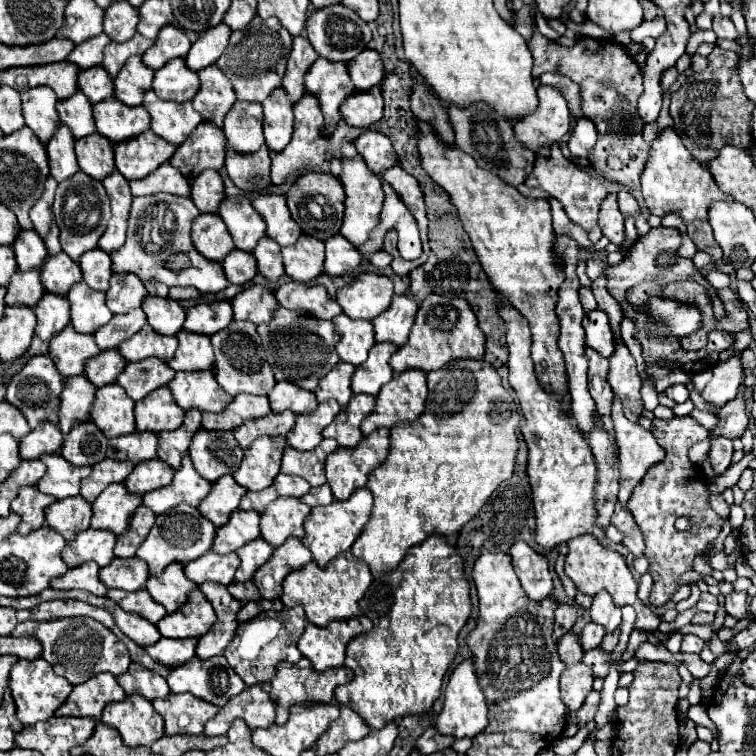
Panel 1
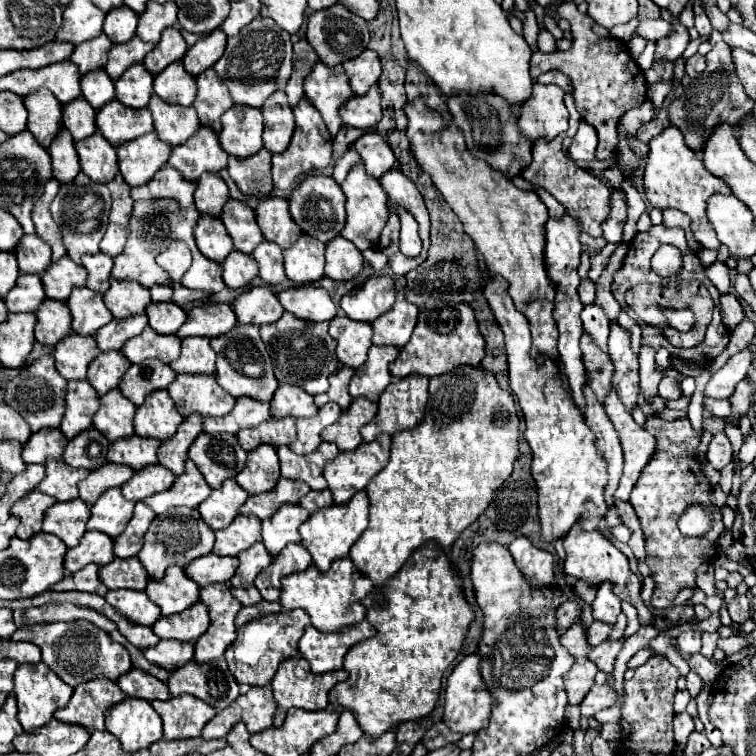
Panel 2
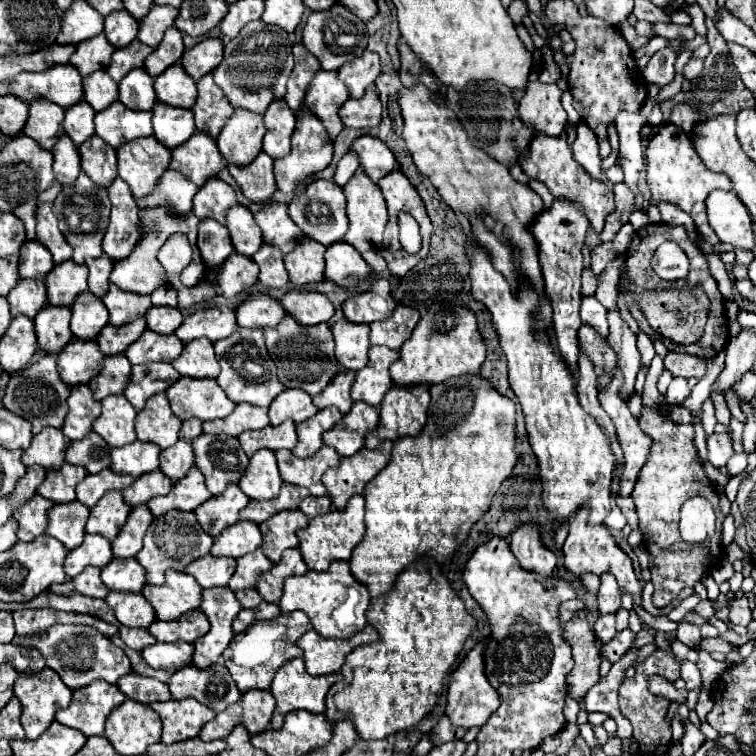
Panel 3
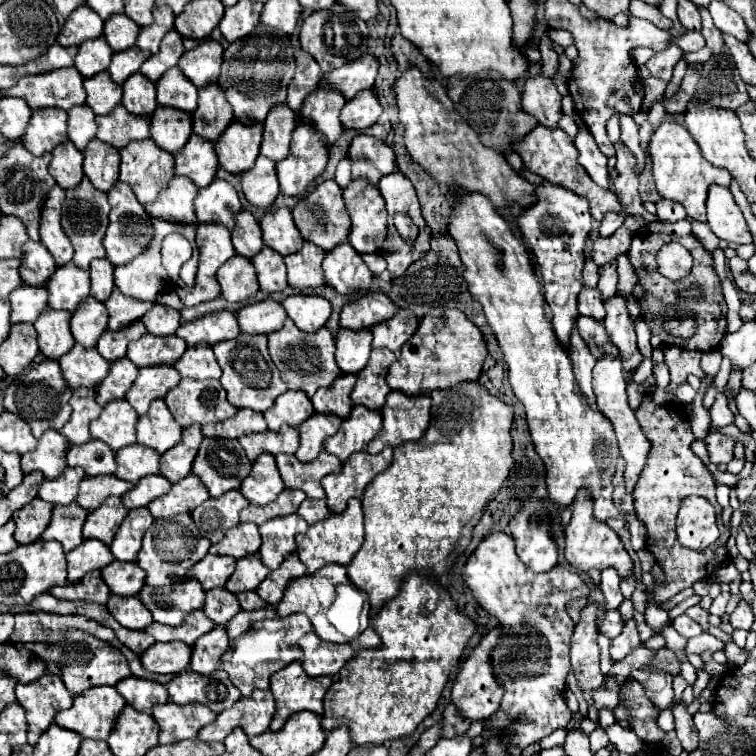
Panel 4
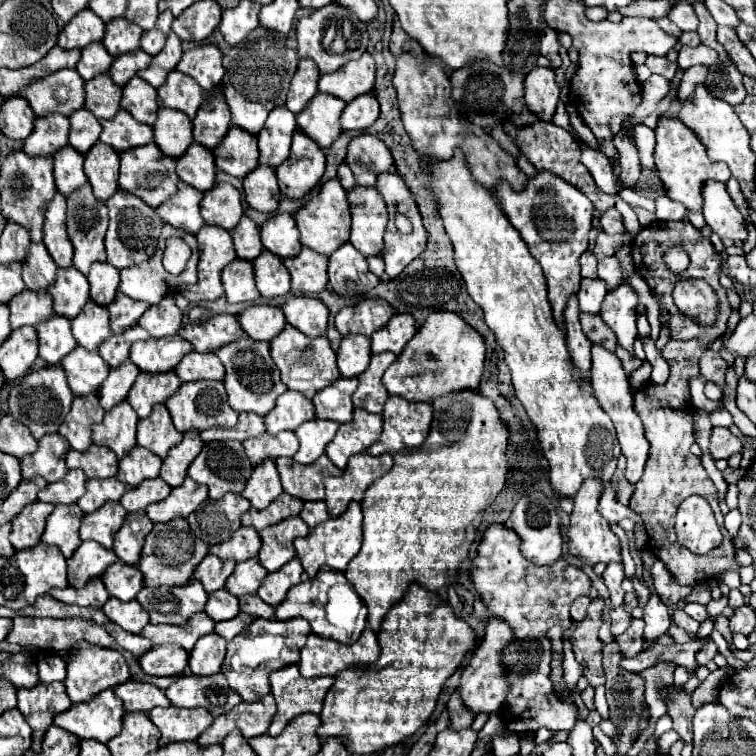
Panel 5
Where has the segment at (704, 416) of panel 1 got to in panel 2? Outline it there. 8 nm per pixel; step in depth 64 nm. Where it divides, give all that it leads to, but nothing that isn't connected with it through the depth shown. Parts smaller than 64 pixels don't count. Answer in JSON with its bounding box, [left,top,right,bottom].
[703,417,725,435]

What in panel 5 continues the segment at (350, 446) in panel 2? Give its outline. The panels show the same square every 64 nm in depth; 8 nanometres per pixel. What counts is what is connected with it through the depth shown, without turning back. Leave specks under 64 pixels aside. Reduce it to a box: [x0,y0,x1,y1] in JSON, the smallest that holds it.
[326,408,382,468]

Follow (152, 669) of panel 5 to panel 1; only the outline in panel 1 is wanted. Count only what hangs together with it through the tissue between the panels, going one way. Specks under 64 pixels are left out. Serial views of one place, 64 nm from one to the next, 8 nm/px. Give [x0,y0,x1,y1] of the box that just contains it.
[146,638,198,668]

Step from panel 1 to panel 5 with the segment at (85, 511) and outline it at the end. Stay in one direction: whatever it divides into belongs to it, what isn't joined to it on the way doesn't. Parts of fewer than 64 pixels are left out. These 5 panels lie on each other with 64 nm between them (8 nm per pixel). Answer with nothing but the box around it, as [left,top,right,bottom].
[42,504,84,558]

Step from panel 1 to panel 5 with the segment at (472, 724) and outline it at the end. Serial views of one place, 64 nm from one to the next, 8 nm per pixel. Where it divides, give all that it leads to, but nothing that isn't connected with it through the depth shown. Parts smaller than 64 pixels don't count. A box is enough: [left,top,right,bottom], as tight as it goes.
[460,620,512,716]

